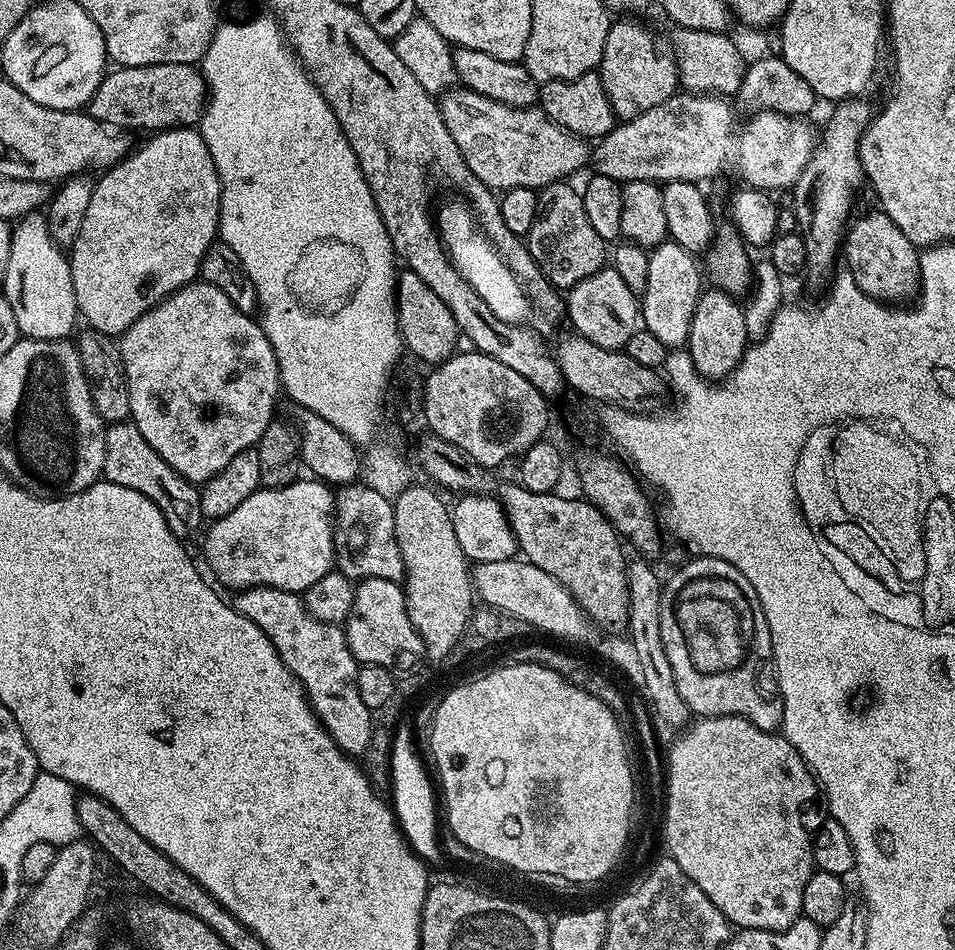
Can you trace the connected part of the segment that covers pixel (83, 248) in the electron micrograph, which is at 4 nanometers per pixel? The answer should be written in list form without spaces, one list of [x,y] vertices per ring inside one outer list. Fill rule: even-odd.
[[[195,127],[169,128],[167,131],[157,131],[149,135],[145,144],[137,143],[129,151],[128,155],[103,173],[104,176],[92,185],[90,194],[90,206],[86,210],[86,218],[82,218],[82,230],[78,230],[76,241],[70,245],[70,263],[72,265],[72,281],[74,282],[74,298],[76,299],[77,313],[82,317],[89,329],[101,332],[103,336],[119,338],[124,331],[142,314],[146,314],[156,304],[162,303],[167,296],[174,294],[182,286],[193,283],[199,277],[202,258],[206,250],[217,239],[218,221],[220,219],[220,179],[214,166],[214,160],[210,158],[210,150],[206,146],[203,136]]]

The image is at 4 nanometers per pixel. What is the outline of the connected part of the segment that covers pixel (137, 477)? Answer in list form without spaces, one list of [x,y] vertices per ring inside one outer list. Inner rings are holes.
[[[125,422],[107,425],[104,441],[106,458],[103,479],[118,486],[126,486],[129,490],[138,490],[138,494],[146,494],[146,498],[150,498],[150,502],[154,502],[154,506],[162,510],[162,518],[166,518],[166,526],[170,526],[174,535],[187,538],[196,531],[201,531],[200,523],[205,517],[200,509],[197,485],[184,480],[170,465],[162,462],[162,458],[152,449],[150,442],[146,442],[146,438],[138,434],[135,424]]]

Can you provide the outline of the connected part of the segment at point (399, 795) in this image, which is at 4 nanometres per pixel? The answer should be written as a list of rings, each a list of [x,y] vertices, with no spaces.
[[[409,723],[408,725],[400,725],[397,732],[394,732],[392,736],[391,758],[389,760],[389,781],[390,789],[392,788],[390,804],[397,825],[413,852],[425,863],[432,865],[440,858],[443,859],[444,856],[440,838],[438,842],[438,832],[436,830],[438,798],[433,781],[431,784],[420,759],[422,758],[417,749],[413,727]]]

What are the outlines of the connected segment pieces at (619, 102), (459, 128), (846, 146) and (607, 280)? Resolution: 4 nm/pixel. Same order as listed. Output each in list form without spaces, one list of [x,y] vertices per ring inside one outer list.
[[[620,18],[609,23],[606,46],[602,46],[600,81],[610,98],[617,121],[633,120],[646,110],[654,110],[666,98],[677,95],[680,75],[676,69],[676,53],[667,39],[656,40],[648,28],[643,28],[636,18]]]
[[[453,86],[443,93],[438,100],[440,112],[444,115],[446,122],[446,130],[450,130],[450,138],[454,138],[454,142],[458,142],[458,150],[462,150],[462,158],[466,162],[466,166],[470,166],[473,176],[477,176],[487,188],[493,190],[507,190],[509,188],[535,188],[537,190],[544,188],[548,184],[567,181],[568,176],[572,176],[584,163],[590,160],[590,144],[589,141],[575,136],[572,132],[568,132],[562,126],[558,126],[549,118],[549,116],[540,111],[539,107],[529,106],[526,108],[511,108],[509,104],[498,102],[494,98],[486,98],[482,94],[478,94],[474,90],[463,86]]]
[[[864,98],[842,100],[833,107],[836,109],[824,128],[824,136],[822,132],[822,139],[812,151],[810,162],[806,162],[790,192],[790,204],[796,209],[800,223],[798,231],[806,242],[806,276],[812,280],[827,281],[833,275],[836,260],[838,264],[842,252],[844,233],[853,215],[852,203],[856,200],[856,191],[860,184],[865,183],[860,165],[860,136],[868,129],[874,115],[874,108],[868,102]]]
[[[611,266],[600,268],[590,274],[590,278],[582,278],[582,282],[567,289],[566,308],[567,304],[568,320],[576,327],[573,328],[575,335],[585,336],[590,342],[594,342],[594,346],[627,349],[630,338],[641,323],[637,293],[626,286],[626,281],[618,275],[618,270]]]

